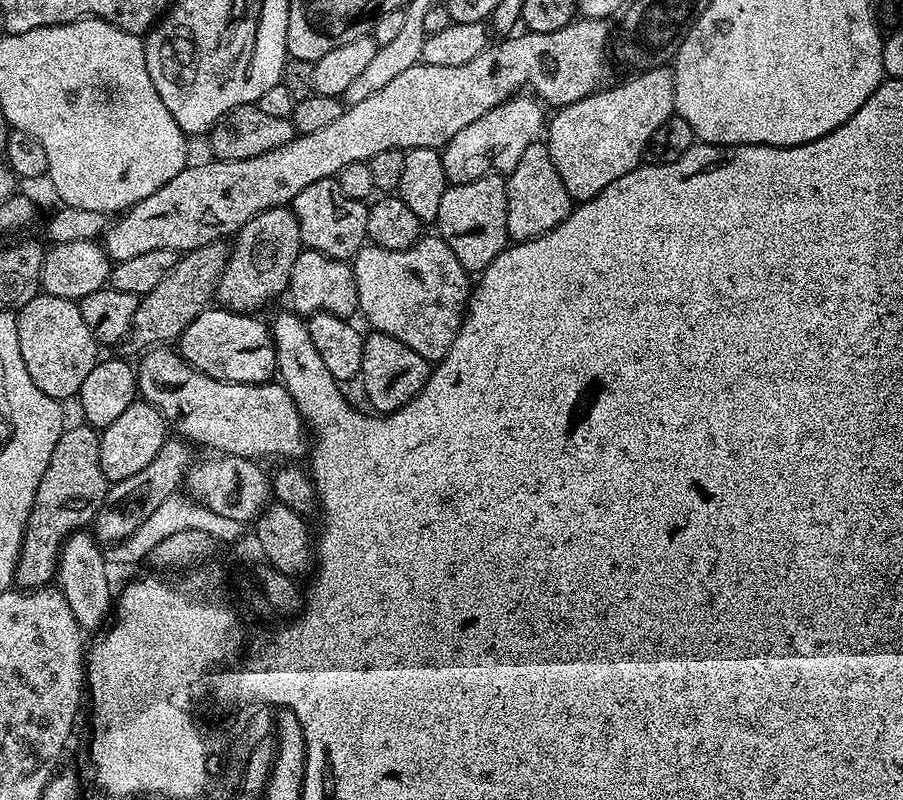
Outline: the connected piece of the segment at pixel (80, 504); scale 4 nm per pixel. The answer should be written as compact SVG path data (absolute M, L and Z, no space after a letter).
M87 422L65 427L64 433L58 438L58 446L54 446L54 454L50 454L50 466L46 466L46 474L42 474L42 482L38 482L38 490L34 494L34 506L30 510L28 528L24 531L24 547L15 578L15 583L21 589L42 588L53 583L64 541L72 533L87 529L95 521L98 510L102 510L106 502L109 487L110 481L106 474L102 474L100 432Z

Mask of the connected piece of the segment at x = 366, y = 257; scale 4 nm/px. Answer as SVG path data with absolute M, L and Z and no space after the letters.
M425 235L406 250L365 246L351 265L363 319L369 320L375 331L406 342L406 346L422 354L422 358L439 362L450 350L464 320L470 276L458 258L454 258L454 250L450 250L439 235L431 235Z

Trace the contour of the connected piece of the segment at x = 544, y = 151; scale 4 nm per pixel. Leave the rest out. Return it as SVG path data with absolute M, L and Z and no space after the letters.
M537 142L526 146L526 154L518 158L518 166L507 173L506 183L506 226L513 241L545 236L547 232L554 230L554 226L561 224L574 207L566 186L562 186L562 178L558 178L558 170L554 170L547 143Z

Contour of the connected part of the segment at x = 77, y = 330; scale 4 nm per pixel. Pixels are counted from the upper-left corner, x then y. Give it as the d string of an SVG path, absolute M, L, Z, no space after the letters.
M41 294L30 298L26 306L19 308L15 318L18 350L22 350L22 362L26 362L30 378L34 378L34 386L50 398L71 401L79 393L86 374L94 370L98 359L96 339L82 318L79 303Z

